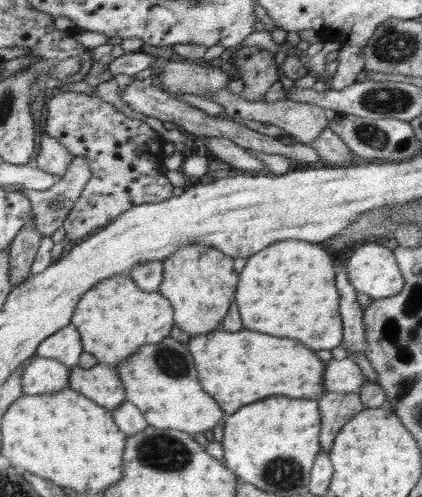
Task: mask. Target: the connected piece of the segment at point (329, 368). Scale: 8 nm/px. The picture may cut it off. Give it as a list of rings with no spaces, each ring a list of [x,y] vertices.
[[[348,358],[326,362],[323,375],[323,387],[327,392],[341,392],[359,394],[366,377],[360,368]]]

